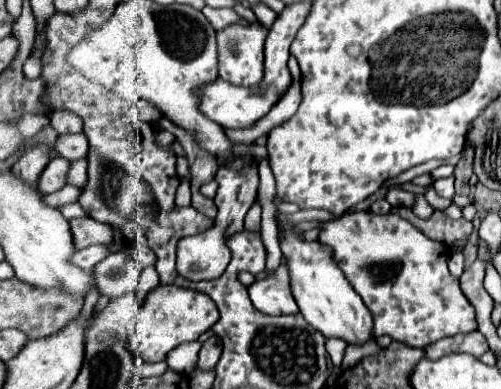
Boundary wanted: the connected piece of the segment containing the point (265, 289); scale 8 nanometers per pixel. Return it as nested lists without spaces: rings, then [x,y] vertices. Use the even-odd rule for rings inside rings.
[[[281,258],[279,268],[271,278],[257,280],[249,288],[251,302],[263,314],[297,314],[299,308],[291,294],[291,278],[287,270],[287,260]]]

